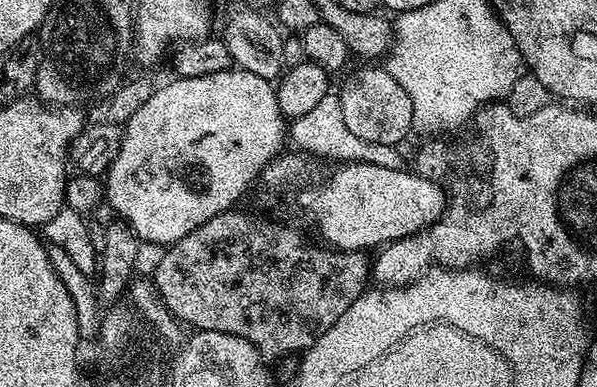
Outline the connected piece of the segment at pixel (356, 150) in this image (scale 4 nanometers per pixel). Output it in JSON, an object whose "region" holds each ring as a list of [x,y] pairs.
{"region":[[[330,93],[323,97],[322,102],[314,108],[307,111],[307,114],[301,115],[299,119],[293,121],[289,127],[289,139],[296,150],[314,157],[323,157],[333,159],[335,163],[356,163],[366,162],[382,168],[391,170],[403,170],[407,167],[405,157],[398,146],[389,144],[371,144],[366,140],[358,139],[347,128],[344,122],[342,101],[338,94]]]}

